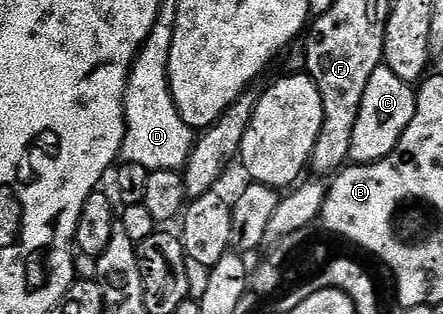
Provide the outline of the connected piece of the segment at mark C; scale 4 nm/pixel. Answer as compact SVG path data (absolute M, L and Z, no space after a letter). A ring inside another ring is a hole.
M378 67L376 73L368 77L368 89L364 89L364 101L360 101L360 117L356 117L356 129L352 129L350 159L359 164L374 163L388 157L412 121L415 102L416 91L411 84L396 77L390 67Z

